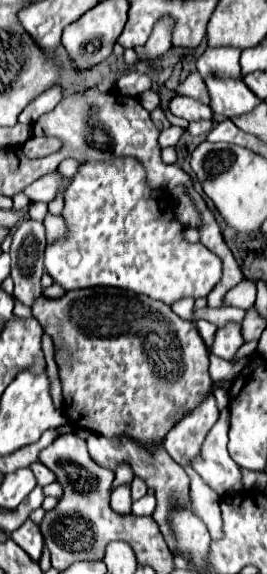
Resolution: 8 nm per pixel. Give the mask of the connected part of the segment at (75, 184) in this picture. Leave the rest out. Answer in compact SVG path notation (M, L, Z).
M134 156L80 164L66 188L62 218L66 222L66 236L46 246L46 272L66 290L114 286L172 304L184 296L208 296L220 280L220 258L204 244L192 244L184 238L184 226L174 216L174 200L166 190L154 190L146 184L146 170Z

